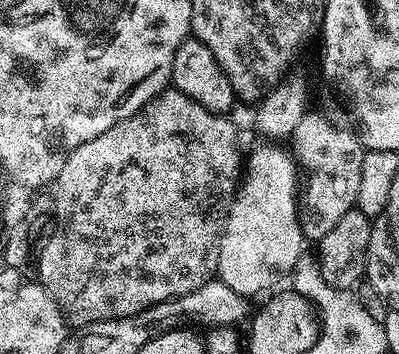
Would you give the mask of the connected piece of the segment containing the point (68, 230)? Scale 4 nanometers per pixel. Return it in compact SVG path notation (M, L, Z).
M165 89L158 92L150 102L140 111L136 111L130 117L126 117L122 121L118 121L118 125L114 125L110 129L106 129L106 133L98 133L98 137L94 137L94 141L86 141L82 145L78 145L73 151L67 152L63 163L60 165L60 172L56 178L54 186L51 188L52 199L56 202L56 211L54 207L54 223L56 219L56 232L52 235L52 240L48 244L45 242L38 251L38 282L42 284L46 290L52 294L54 300L60 310L64 313L64 318L69 324L75 325L77 328L83 329L89 325L95 325L106 321L107 319L131 319L134 313L142 313L142 309L146 309L150 305L158 305L167 299L174 297L182 297L186 293L194 293L198 289L198 285L206 285L206 281L213 278L217 274L216 266L218 265L218 253L220 252L220 238L224 232L224 221L228 217L228 208L232 206L233 198L238 190L238 180L242 175L242 155L240 159L240 139L238 129L233 125L228 115L215 115L210 113L208 109L202 109L202 105L198 105L196 101L190 101L190 97L186 97L186 93L175 89Z

